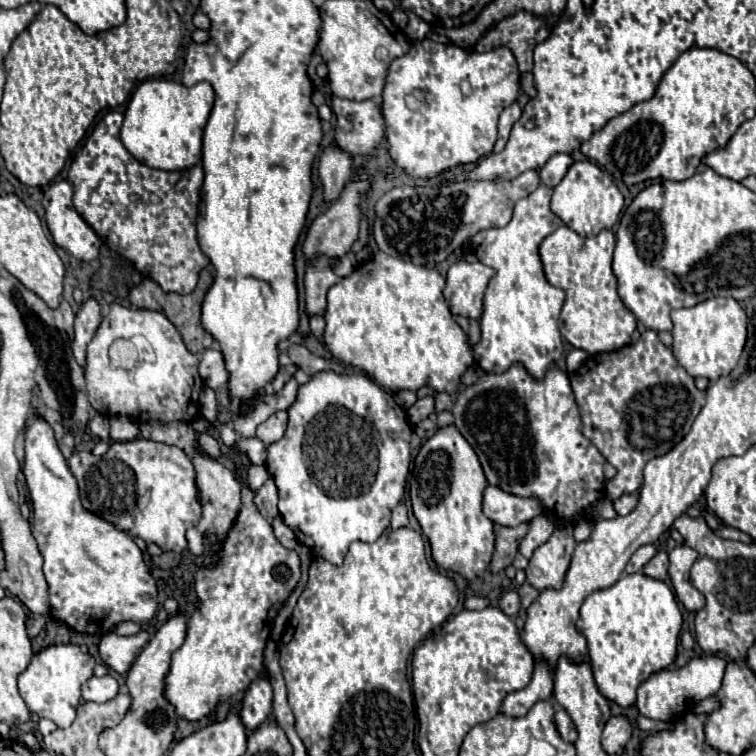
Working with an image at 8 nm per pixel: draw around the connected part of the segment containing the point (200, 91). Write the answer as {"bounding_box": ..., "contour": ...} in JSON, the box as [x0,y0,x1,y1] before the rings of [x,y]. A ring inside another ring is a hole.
{"bounding_box":[121,80,215,170],"contour":[[[145,80],[143,84],[137,86],[137,90],[133,92],[127,112],[125,112],[125,122],[121,128],[121,140],[123,146],[131,152],[131,156],[135,160],[139,160],[141,164],[149,166],[149,168],[157,168],[157,170],[187,170],[195,164],[201,162],[201,140],[203,140],[203,128],[207,124],[207,118],[211,114],[215,102],[215,92],[211,88],[211,84],[207,82],[199,82],[191,88],[173,82],[173,80]]]}

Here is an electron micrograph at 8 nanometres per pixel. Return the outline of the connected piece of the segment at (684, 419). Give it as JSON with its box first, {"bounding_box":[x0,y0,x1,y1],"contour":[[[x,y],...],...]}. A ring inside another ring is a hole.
{"bounding_box":[571,330,705,500],"contour":[[[645,330],[635,344],[623,346],[621,350],[589,356],[589,360],[571,376],[571,386],[581,410],[585,436],[599,448],[603,458],[617,468],[615,478],[607,482],[605,494],[609,500],[617,500],[623,494],[633,494],[641,488],[645,464],[651,458],[667,454],[685,438],[705,400],[705,392],[695,388],[693,378],[651,330]]]}

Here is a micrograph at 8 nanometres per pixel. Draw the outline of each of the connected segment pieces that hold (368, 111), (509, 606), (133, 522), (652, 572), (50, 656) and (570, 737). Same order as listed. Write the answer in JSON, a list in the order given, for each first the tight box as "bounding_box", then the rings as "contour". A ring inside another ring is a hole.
[{"bounding_box":[331,96,383,156],"contour":[[[332,96],[331,108],[337,116],[333,146],[351,154],[361,156],[375,150],[383,138],[383,118],[381,110],[371,102],[353,102]]]},{"bounding_box":[499,590,521,616],"contour":[[[509,590],[501,596],[499,600],[499,608],[507,614],[507,616],[517,616],[519,610],[521,610],[521,600],[519,600],[519,594],[515,590]]]},{"bounding_box":[69,438,201,552],"contour":[[[135,438],[129,442],[113,442],[109,452],[101,458],[91,452],[73,452],[69,458],[69,468],[79,482],[79,496],[87,510],[95,512],[103,520],[115,524],[117,528],[129,532],[131,536],[143,538],[147,544],[155,542],[161,550],[183,552],[187,548],[185,532],[193,528],[201,518],[201,504],[197,500],[195,486],[195,470],[191,460],[183,450],[143,438]]]},{"bounding_box":[643,552,667,580],"contour":[[[657,552],[657,556],[647,564],[647,568],[643,568],[643,574],[655,580],[667,580],[667,554],[665,552]]]},{"bounding_box":[19,644,95,728],"contour":[[[77,644],[49,646],[35,654],[29,668],[19,676],[19,694],[31,712],[53,720],[59,728],[69,728],[81,700],[81,684],[93,676],[93,668],[95,658],[89,652],[81,652]]]},{"bounding_box":[555,708,577,742],"contour":[[[559,708],[557,714],[555,714],[555,726],[557,726],[557,730],[559,730],[563,740],[567,740],[567,742],[575,742],[577,740],[575,724],[573,724],[573,720],[569,718],[569,714],[563,708]]]}]

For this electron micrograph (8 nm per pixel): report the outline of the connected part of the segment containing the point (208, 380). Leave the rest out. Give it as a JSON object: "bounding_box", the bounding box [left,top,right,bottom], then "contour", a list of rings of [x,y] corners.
{"bounding_box":[199,350,227,390],"contour":[[[205,350],[201,356],[199,356],[199,374],[201,378],[205,380],[205,384],[213,390],[217,390],[219,386],[225,386],[227,384],[227,368],[225,368],[225,362],[223,362],[223,354],[219,350]]]}

